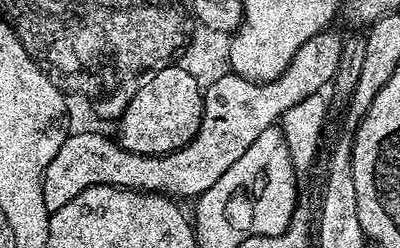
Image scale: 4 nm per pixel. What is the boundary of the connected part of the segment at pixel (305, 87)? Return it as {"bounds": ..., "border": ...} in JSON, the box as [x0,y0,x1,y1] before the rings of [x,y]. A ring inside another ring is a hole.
{"bounds":[43,30,344,213],"border":[[[324,30],[309,38],[307,42],[293,55],[288,68],[284,70],[275,80],[260,82],[251,80],[247,76],[239,76],[238,73],[229,70],[223,77],[217,79],[203,93],[203,113],[201,114],[201,126],[199,132],[190,140],[184,148],[179,148],[176,152],[170,152],[167,156],[142,156],[136,152],[130,152],[120,146],[118,139],[102,136],[99,132],[75,132],[72,131],[61,142],[61,150],[53,157],[53,162],[43,175],[43,193],[45,194],[45,206],[48,213],[57,211],[65,202],[73,202],[81,190],[89,190],[98,184],[114,184],[116,188],[134,188],[140,192],[157,192],[172,198],[179,196],[191,196],[198,198],[205,194],[269,130],[276,122],[282,121],[283,115],[290,107],[301,103],[305,98],[315,93],[322,93],[323,87],[330,85],[337,74],[337,66],[341,62],[341,52],[343,50],[344,37],[338,36],[332,30]]]}

